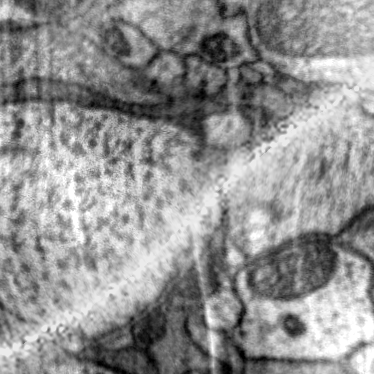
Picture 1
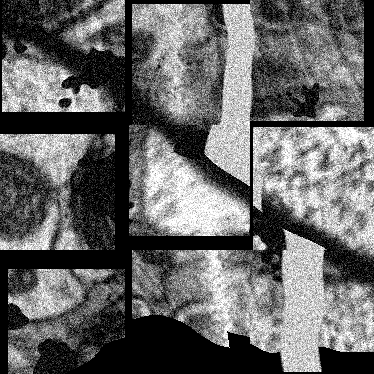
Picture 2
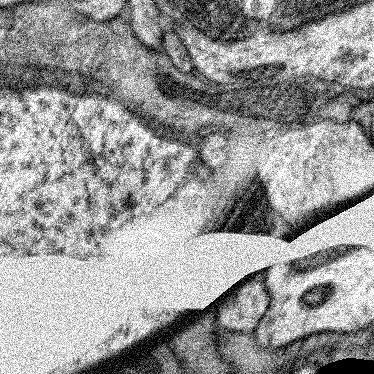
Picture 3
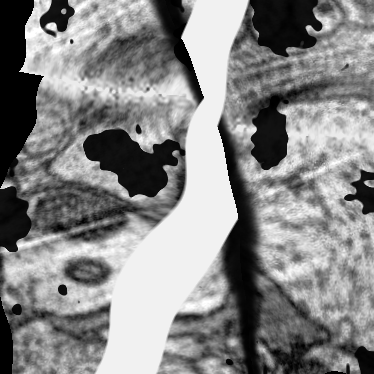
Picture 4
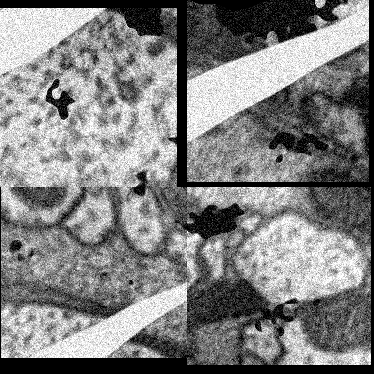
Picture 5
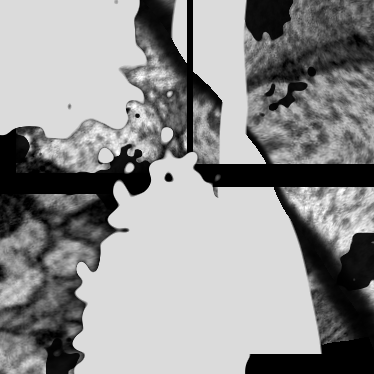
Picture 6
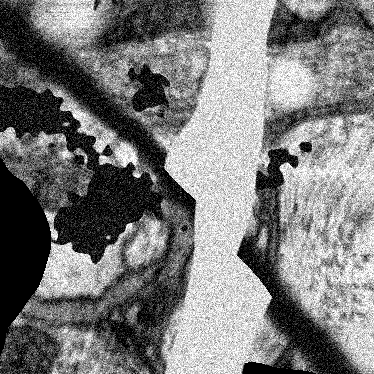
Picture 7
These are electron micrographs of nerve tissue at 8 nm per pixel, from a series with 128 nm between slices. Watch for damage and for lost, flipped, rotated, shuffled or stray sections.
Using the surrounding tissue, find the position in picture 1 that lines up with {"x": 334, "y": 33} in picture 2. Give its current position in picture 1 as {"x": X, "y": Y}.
{"x": 63, "y": 28}

